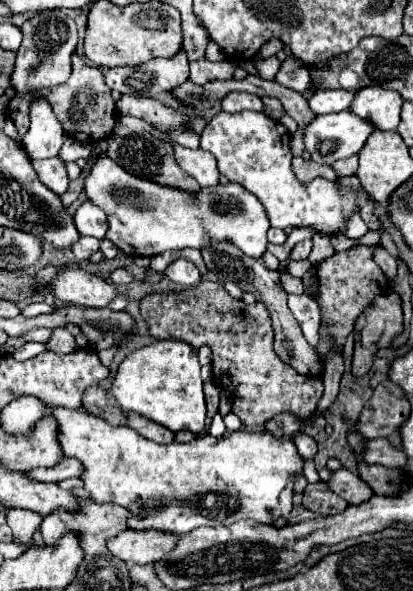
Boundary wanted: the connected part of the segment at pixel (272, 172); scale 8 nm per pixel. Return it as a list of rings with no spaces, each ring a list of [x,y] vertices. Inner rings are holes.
[[[242,110],[236,114],[220,112],[202,132],[202,150],[208,150],[218,160],[218,170],[230,182],[242,184],[250,190],[266,208],[272,228],[310,228],[318,234],[344,234],[346,224],[354,214],[360,214],[368,230],[380,230],[382,222],[374,212],[374,200],[370,200],[364,188],[352,190],[338,184],[338,180],[314,178],[302,184],[292,172],[291,135],[276,120],[264,112]]]

